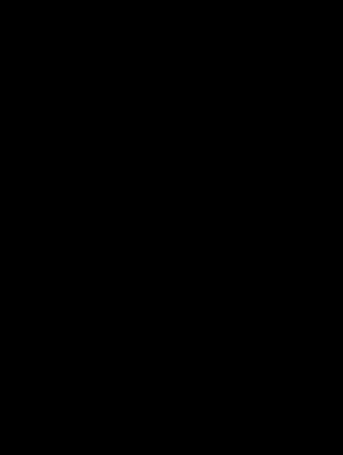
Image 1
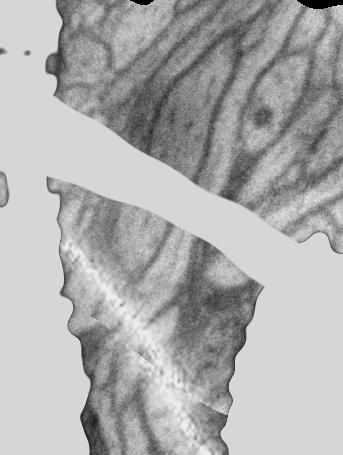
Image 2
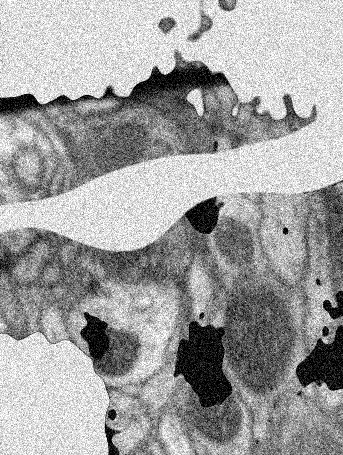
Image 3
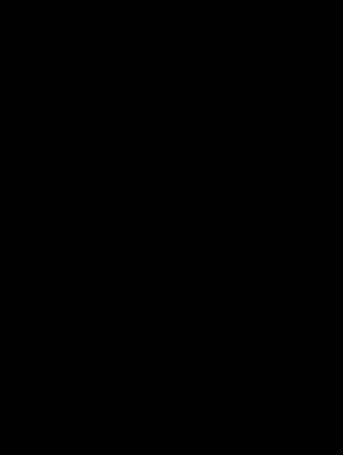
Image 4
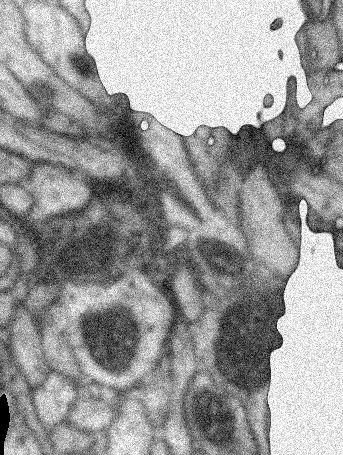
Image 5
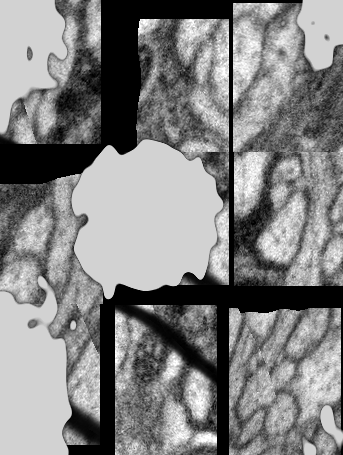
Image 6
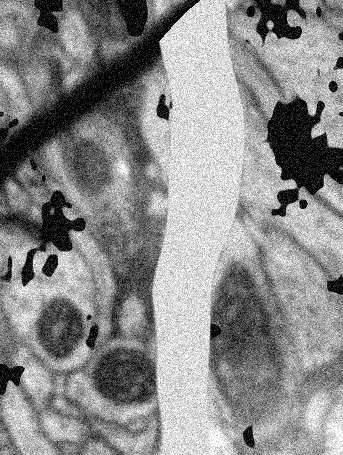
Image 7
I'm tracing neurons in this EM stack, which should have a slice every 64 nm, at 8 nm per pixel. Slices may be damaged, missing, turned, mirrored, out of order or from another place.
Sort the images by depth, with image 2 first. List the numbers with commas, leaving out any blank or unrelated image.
2, 5, 3, 6, 7

